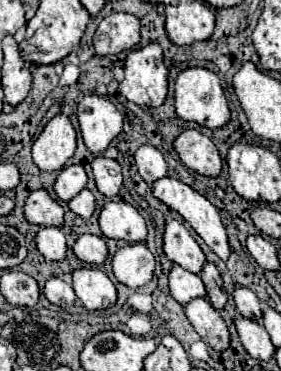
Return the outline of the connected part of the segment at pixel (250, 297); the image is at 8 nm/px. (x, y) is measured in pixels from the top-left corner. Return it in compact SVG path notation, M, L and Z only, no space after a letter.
M235 287L233 299L235 299L237 311L243 317L253 319L253 321L259 321L261 319L263 313L261 313L261 305L259 305L259 299L255 297L255 293L251 293L249 289L243 289L243 287Z

